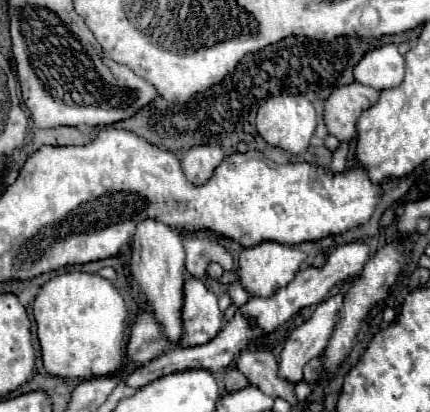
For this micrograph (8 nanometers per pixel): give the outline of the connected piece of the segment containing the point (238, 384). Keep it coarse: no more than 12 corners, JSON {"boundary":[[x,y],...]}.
{"boundary":[[238,369],[226,371],[226,389],[242,389],[248,385]]}

